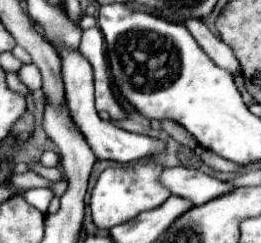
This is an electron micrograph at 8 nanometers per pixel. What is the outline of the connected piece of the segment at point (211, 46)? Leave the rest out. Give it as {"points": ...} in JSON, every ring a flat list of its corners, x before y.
{"points":[[190,19,184,23,188,27,188,31,194,35,194,39,198,41,198,45,206,51,206,55,222,69,230,71,232,75,236,73,242,73,240,71,240,63,238,59,234,57,234,53,230,51,230,47,226,43,222,43,202,21,198,19]]}

